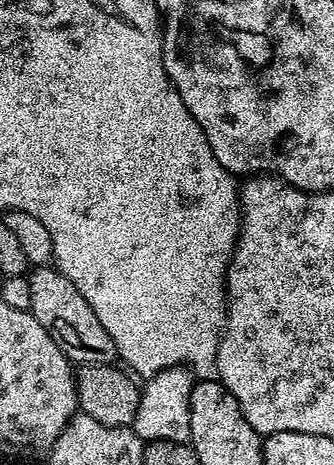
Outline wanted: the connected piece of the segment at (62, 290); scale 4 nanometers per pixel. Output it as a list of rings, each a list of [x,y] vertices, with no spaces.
[[[41,265],[32,268],[26,274],[29,283],[30,302],[29,312],[49,331],[49,335],[61,347],[68,361],[76,366],[110,365],[116,360],[115,344],[109,339],[109,331],[101,327],[101,319],[85,303],[85,295],[77,291],[77,287],[66,277],[59,268],[51,265]]]

